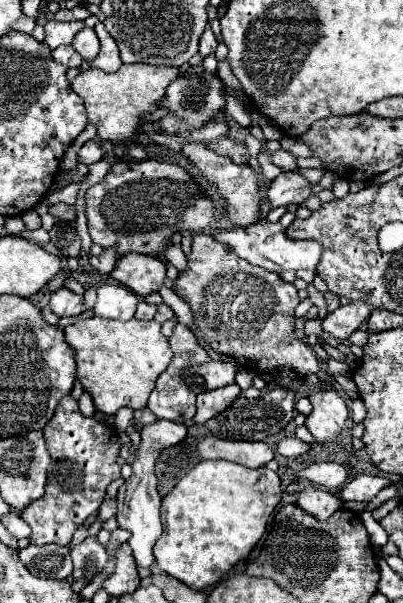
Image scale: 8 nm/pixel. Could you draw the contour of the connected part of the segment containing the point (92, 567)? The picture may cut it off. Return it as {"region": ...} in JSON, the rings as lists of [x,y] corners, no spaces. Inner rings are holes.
{"region":[[[87,537],[81,545],[73,547],[71,549],[71,559],[73,559],[71,577],[75,581],[85,579],[87,583],[91,583],[93,577],[103,573],[103,569],[107,567],[105,547],[95,537]]]}

